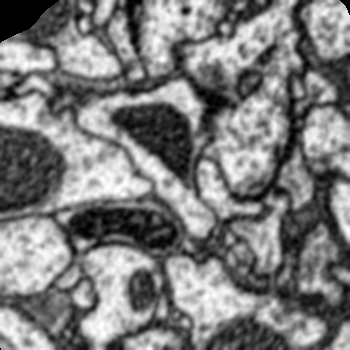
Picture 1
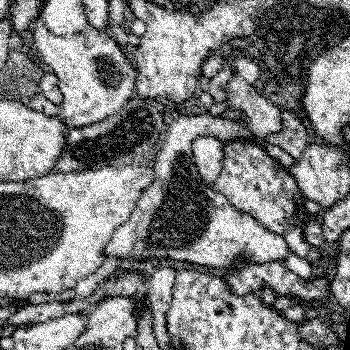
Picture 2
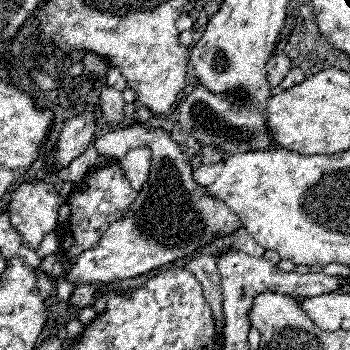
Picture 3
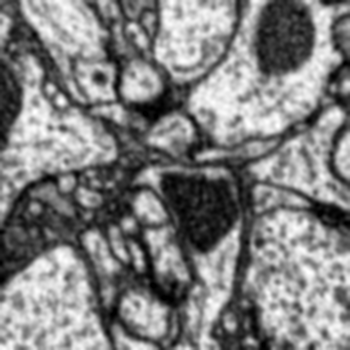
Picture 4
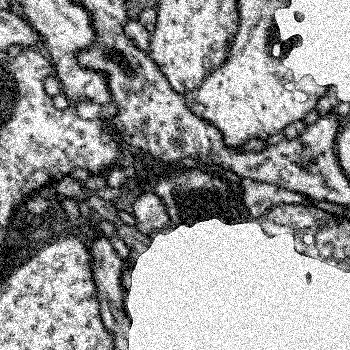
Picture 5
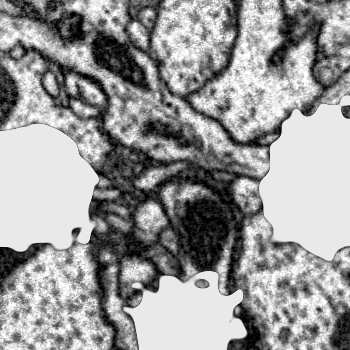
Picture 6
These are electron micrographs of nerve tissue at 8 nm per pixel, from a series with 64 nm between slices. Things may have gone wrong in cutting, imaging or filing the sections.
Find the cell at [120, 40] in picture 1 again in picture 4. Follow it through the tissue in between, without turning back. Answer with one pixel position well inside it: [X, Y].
[265, 197]

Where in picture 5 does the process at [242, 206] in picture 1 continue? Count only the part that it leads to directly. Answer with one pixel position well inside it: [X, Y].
[151, 214]

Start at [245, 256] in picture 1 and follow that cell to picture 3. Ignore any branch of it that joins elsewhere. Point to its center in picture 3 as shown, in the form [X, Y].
[112, 103]

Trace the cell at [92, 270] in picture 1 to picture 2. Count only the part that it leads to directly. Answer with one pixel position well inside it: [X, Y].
[97, 80]

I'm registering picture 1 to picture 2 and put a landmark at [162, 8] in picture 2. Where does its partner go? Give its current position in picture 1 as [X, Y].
[211, 339]

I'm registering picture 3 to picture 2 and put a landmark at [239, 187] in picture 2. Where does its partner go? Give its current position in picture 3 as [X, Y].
[114, 199]

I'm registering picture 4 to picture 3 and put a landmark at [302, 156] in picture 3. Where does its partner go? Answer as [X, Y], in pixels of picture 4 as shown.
[222, 55]

